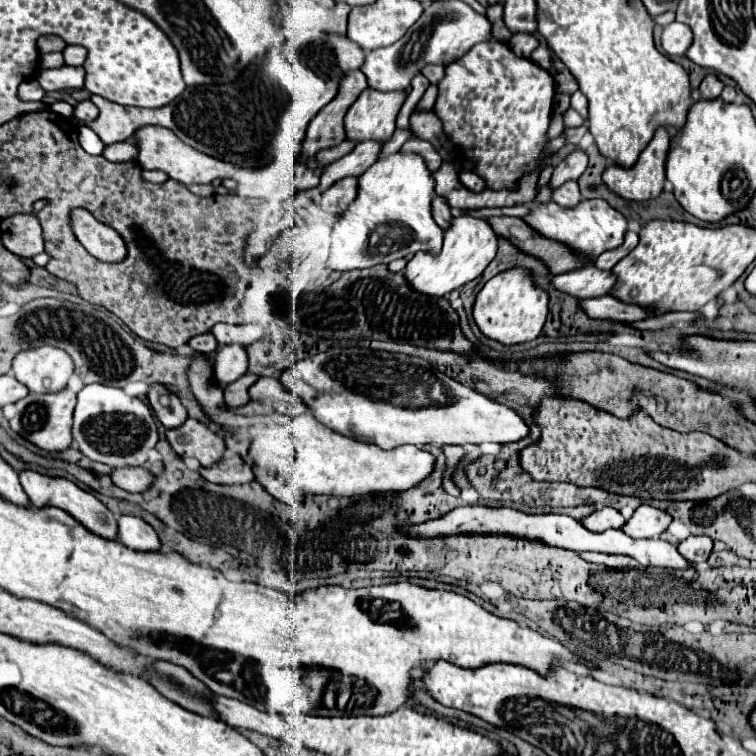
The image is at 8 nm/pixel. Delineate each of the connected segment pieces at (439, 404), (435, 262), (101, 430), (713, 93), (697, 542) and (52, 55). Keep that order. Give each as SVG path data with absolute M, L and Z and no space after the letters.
M329 348L327 352L319 352L315 356L297 360L291 368L281 374L283 386L301 398L313 418L339 434L349 434L359 440L369 440L383 450L391 450L401 444L425 446L435 442L443 444L481 444L481 442L517 442L527 436L525 422L515 414L515 410L491 402L483 394L475 392L469 382L459 382L443 372L439 372L433 364L423 358L391 354L391 352L375 352L369 348Z
M467 212L453 216L451 226L445 230L443 246L439 252L417 252L405 266L405 278L417 292L429 296L445 296L451 290L461 288L469 280L475 280L487 264L495 258L497 252L497 234L487 220L475 218Z
M87 384L77 394L73 418L73 448L81 450L87 458L109 464L111 468L137 468L147 462L149 450L155 448L157 440L159 432L153 412L143 400L125 394L125 390L121 388L103 384Z
M707 74L699 86L701 98L717 98L723 90L723 82L715 74Z
M689 536L679 544L679 552L689 562L705 562L713 550L713 540L707 536Z
M49 52L41 54L41 68L59 68L63 66L63 54L61 52Z

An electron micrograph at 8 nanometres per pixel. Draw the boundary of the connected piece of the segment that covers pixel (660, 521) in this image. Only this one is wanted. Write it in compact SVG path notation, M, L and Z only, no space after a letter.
M643 504L625 522L623 532L631 538L659 538L669 524L671 524L671 516L667 512Z

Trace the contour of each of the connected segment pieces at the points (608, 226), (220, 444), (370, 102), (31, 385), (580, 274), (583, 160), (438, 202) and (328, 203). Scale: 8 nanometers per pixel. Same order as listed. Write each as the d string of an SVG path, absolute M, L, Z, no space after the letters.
M581 200L575 208L561 208L555 202L541 204L539 208L533 208L529 216L523 218L529 226L537 228L547 238L561 240L569 248L573 248L579 254L587 254L589 258L597 258L601 252L617 248L623 242L623 234L627 230L627 218L619 214L619 210L611 208L605 200Z
M189 418L183 426L169 430L167 440L181 458L197 458L203 468L217 464L225 454L225 440L201 420Z
M367 88L351 104L345 116L347 138L355 142L389 140L395 132L397 114L405 102L405 90L381 92Z
M43 344L21 350L13 358L13 374L29 388L29 392L53 392L69 382L73 362L65 350Z
M589 264L581 270L571 270L559 276L553 276L553 286L561 292L567 292L575 298L601 298L611 294L615 288L617 276L611 270L599 270Z
M577 148L577 150L573 150L565 160L561 160L559 164L557 164L557 168L553 170L553 176L551 176L551 188L557 188L557 186L561 186L563 182L567 182L567 180L577 180L583 172L585 172L585 168L587 168L587 154L581 150L581 148Z
M437 196L435 200L433 200L433 218L435 218L435 222L445 230L447 226L449 226L449 222L451 222L451 206L449 206L449 202L443 198L443 196Z
M347 176L337 180L335 184L331 184L321 196L321 208L329 214L343 214L349 204L353 202L353 198L357 196L357 176Z

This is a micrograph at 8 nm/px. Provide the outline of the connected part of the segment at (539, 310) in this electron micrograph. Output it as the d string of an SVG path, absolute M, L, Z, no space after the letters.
M513 266L493 276L477 294L473 316L487 338L503 344L519 344L535 340L545 324L549 312L549 294L541 290L525 266Z

